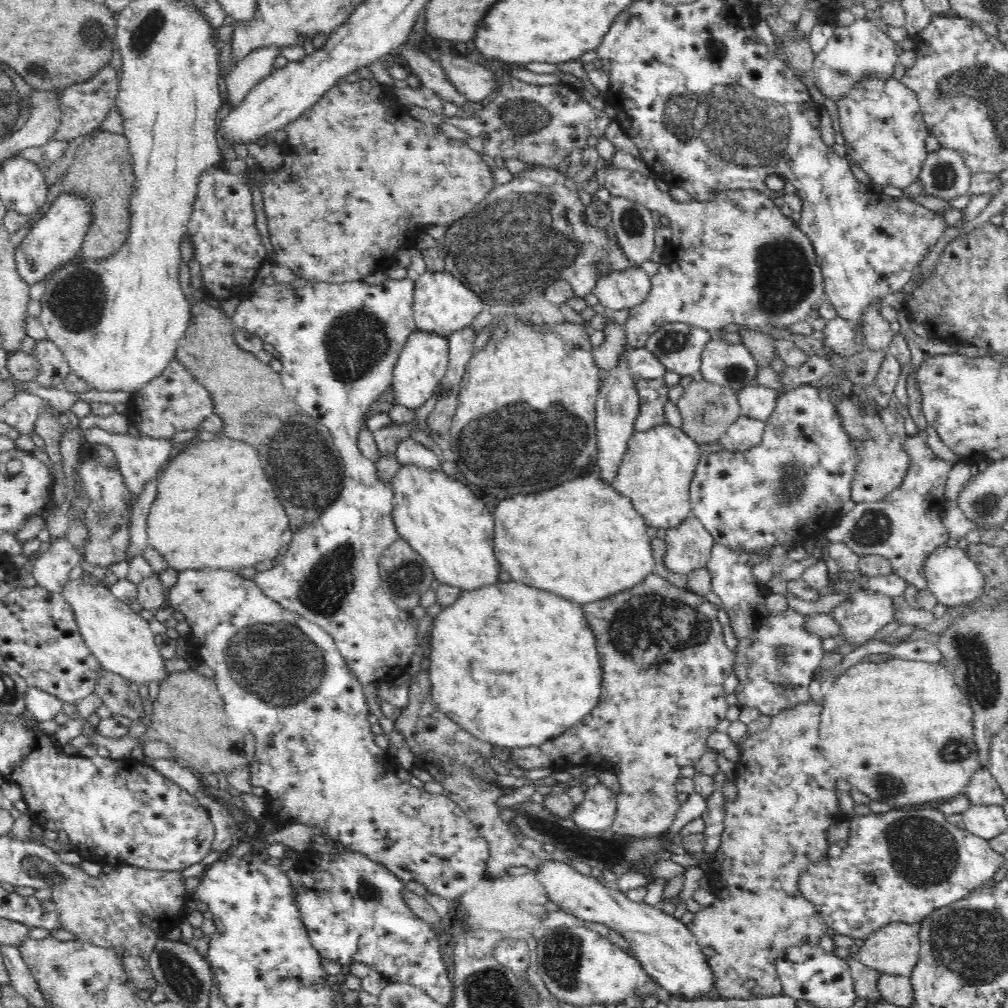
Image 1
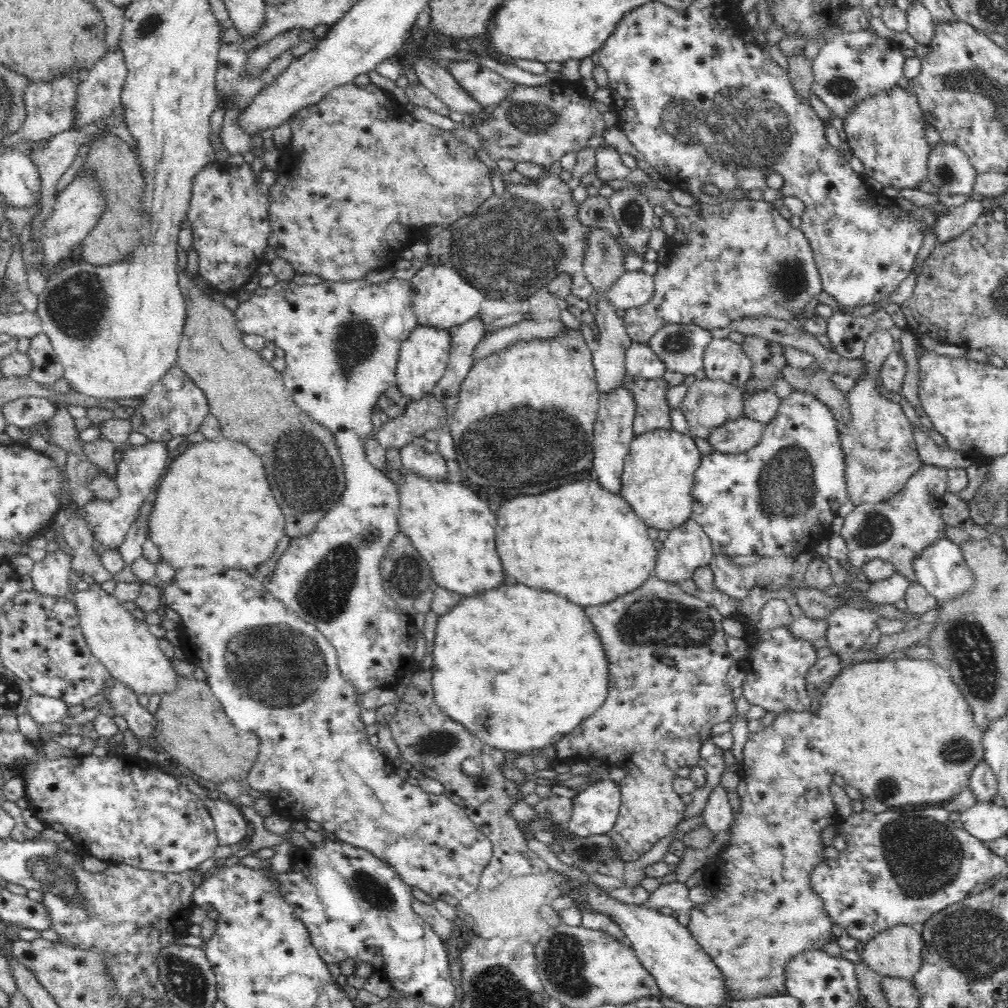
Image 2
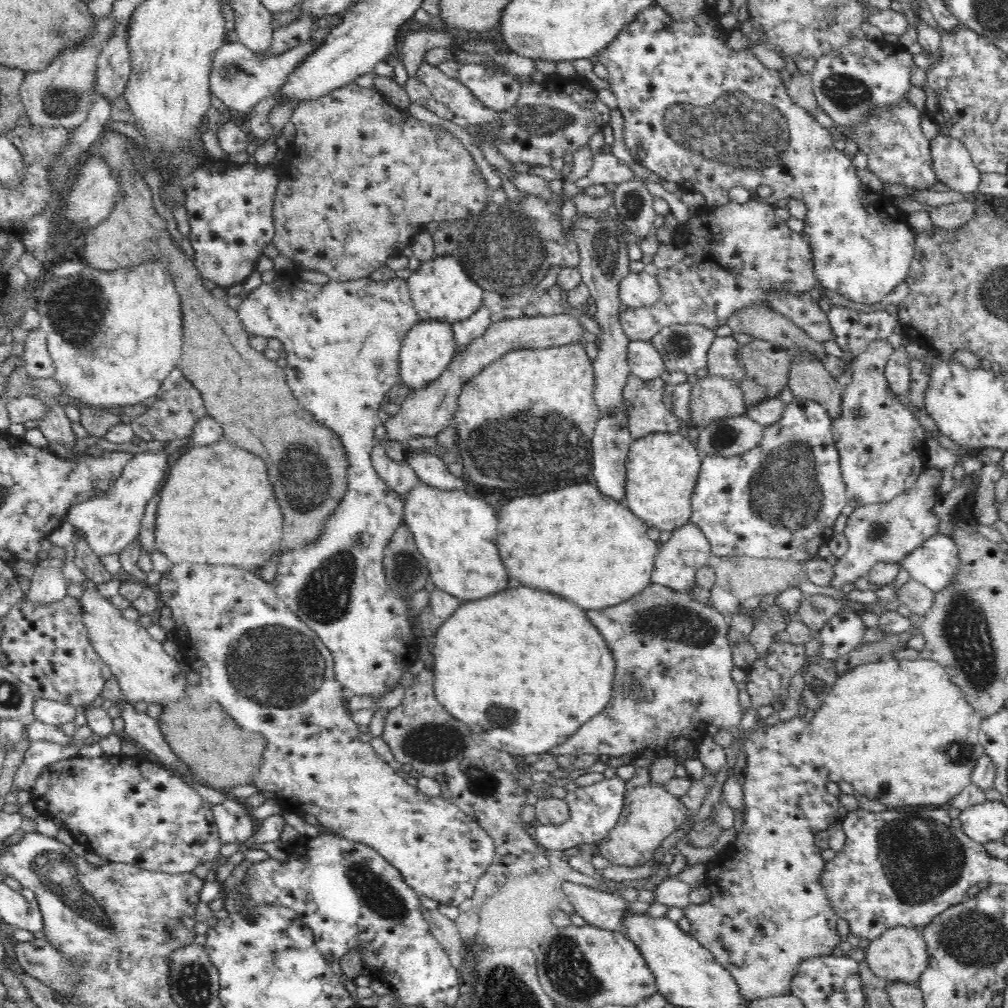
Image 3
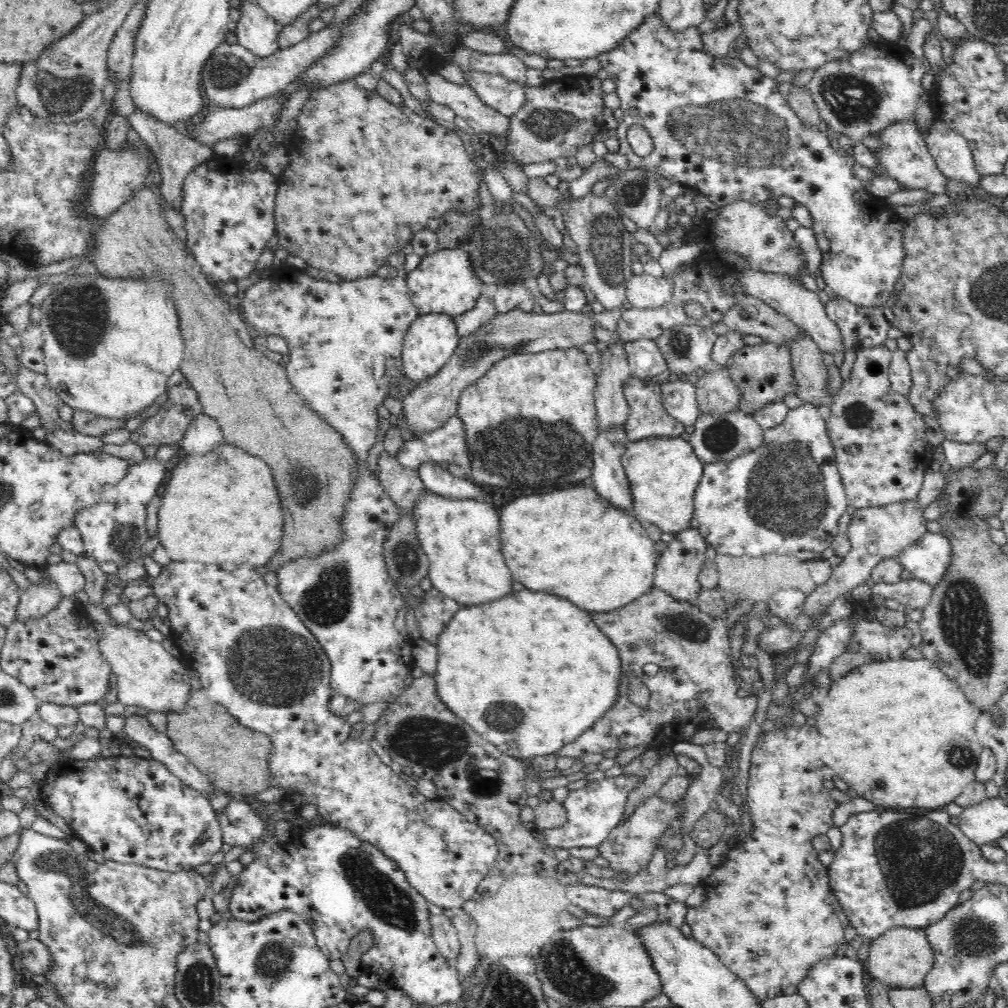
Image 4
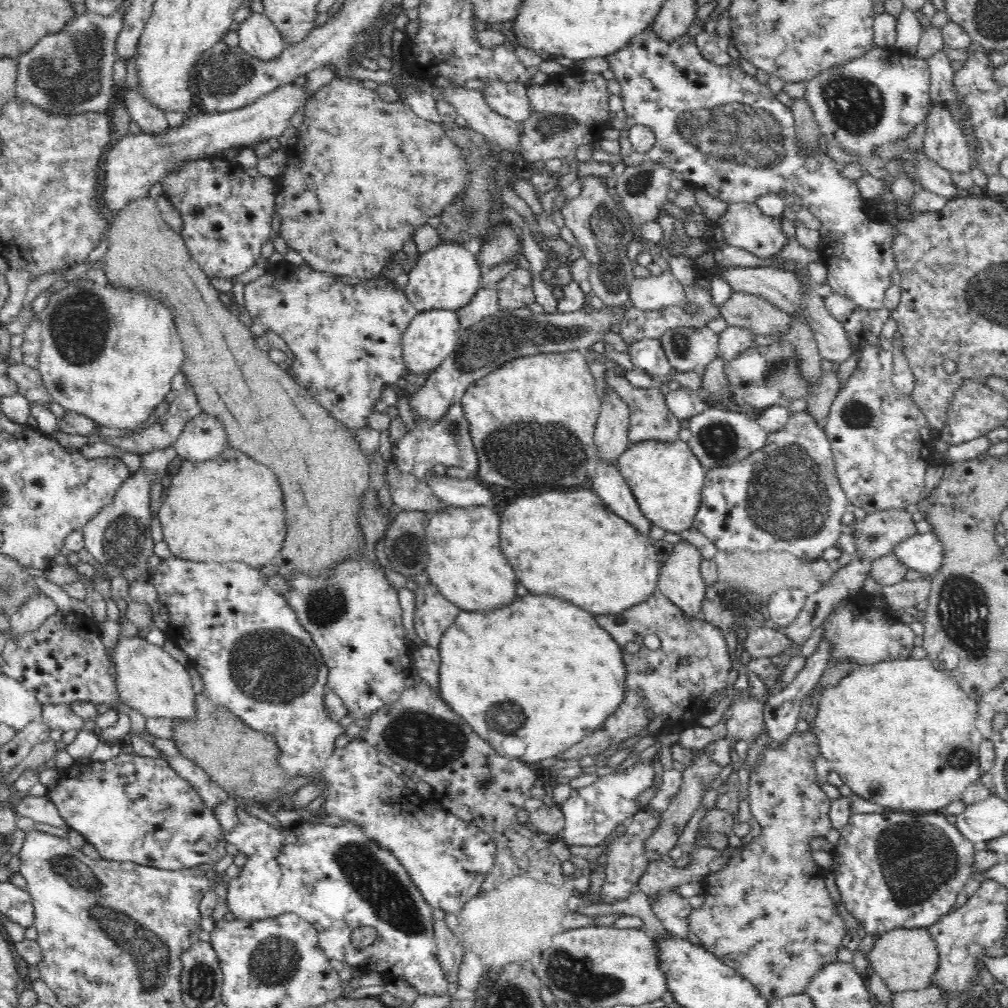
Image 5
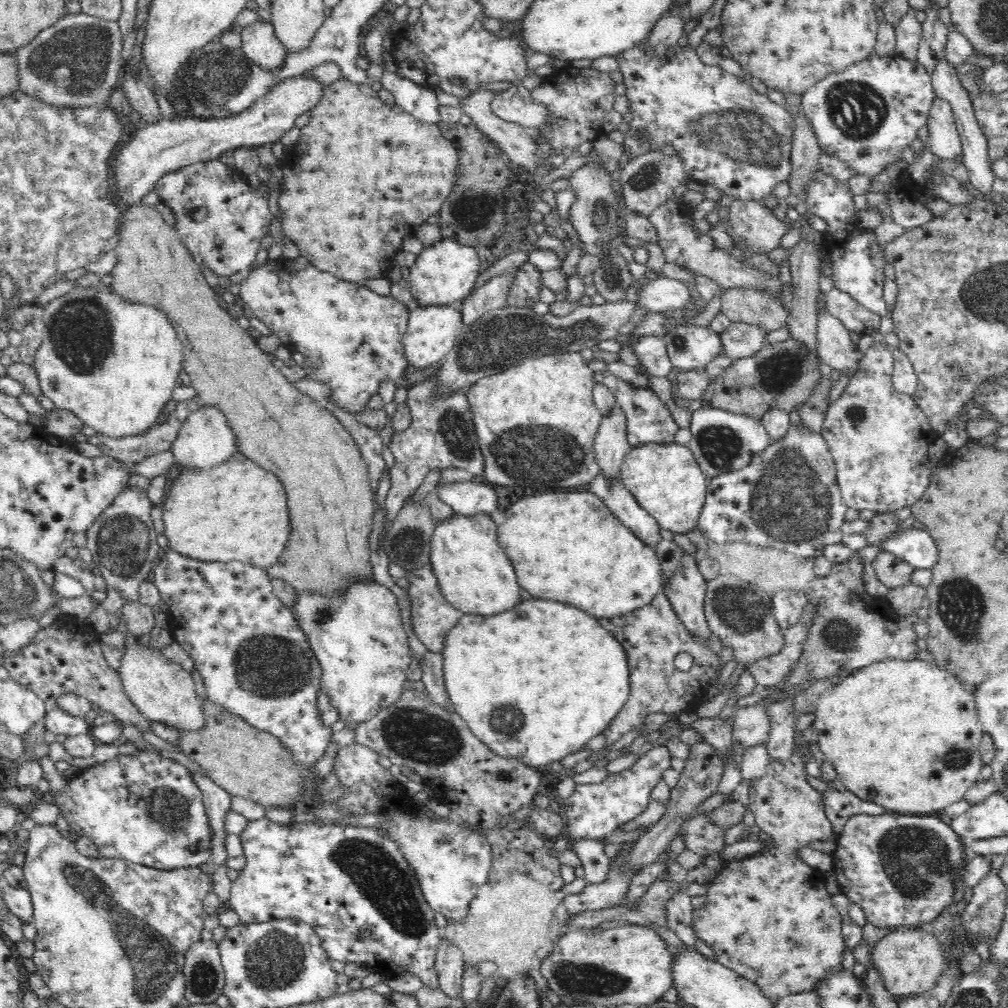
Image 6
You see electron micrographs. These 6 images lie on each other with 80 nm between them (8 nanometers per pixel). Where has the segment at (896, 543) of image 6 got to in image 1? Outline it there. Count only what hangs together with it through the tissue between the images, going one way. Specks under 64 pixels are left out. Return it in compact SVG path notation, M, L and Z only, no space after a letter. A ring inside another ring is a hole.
M942 544L936 552L932 552L926 560L926 579L929 583L929 591L936 595L940 604L949 606L970 604L984 596L987 588L986 575L978 567L978 563L972 561L968 554L958 548L948 548Z

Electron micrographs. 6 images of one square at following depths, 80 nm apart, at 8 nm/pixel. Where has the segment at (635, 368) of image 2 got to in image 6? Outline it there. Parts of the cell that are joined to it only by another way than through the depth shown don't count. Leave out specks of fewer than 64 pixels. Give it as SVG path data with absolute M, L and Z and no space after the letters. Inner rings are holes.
M648 336L633 346L638 364L649 376L672 377L675 372L662 337Z

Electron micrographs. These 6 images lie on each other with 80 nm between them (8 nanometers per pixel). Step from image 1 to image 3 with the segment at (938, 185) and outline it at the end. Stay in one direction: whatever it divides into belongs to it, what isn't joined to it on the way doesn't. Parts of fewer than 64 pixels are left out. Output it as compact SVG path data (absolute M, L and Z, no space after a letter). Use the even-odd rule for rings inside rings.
M939 133L930 146L932 170L937 182L962 195L978 190L981 172L959 140Z

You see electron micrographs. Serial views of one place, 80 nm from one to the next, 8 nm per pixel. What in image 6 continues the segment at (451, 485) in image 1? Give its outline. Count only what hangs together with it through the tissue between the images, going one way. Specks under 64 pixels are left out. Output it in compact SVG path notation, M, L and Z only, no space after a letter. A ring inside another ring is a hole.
M482 511L475 515L454 512L434 523L430 541L431 571L444 598L463 614L490 616L521 601L515 568L498 542L499 521L499 515Z

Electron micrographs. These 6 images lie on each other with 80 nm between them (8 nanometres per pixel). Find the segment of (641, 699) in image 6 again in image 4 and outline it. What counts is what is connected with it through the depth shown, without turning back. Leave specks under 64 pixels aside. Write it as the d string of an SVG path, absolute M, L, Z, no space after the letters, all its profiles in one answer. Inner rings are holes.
M655 585L650 588L650 590L647 590L646 594L642 594L642 596L635 598L632 602L606 612L591 612L591 617L594 624L604 632L604 636L614 644L615 649L618 651L620 661L618 696L615 698L614 704L596 722L593 722L588 729L584 730L584 732L582 732L581 735L578 735L572 742L569 742L567 745L562 746L560 750L557 750L555 752L557 757L566 756L580 759L585 754L602 754L603 752L606 752L606 750L628 750L628 748L632 748L633 746L634 748L644 746L644 748L650 750L655 748L666 748L666 750L670 750L670 748L672 748L674 744L678 744L678 742L692 742L692 738L694 738L700 730L704 730L708 720L714 720L714 727L725 730L733 739L736 739L743 734L742 730L746 730L746 728L752 724L756 712L757 697L750 695L744 698L736 695L739 685L734 678L736 670L734 669L734 662L732 662L732 650L730 649L730 641L728 641L730 640L730 637L728 637L728 633L726 633L728 632L728 628L726 628L725 619L714 617L714 615L706 613L706 611L700 609L695 602L674 598L674 595L666 593L665 590L662 590ZM648 664L656 664L656 666L658 666L658 672L656 672L654 676L648 676L644 671L644 668L646 668ZM630 671L638 678L641 678L642 682L644 682L648 690L650 690L650 698L648 704L646 704L644 708L635 705L628 698L629 680L627 675Z

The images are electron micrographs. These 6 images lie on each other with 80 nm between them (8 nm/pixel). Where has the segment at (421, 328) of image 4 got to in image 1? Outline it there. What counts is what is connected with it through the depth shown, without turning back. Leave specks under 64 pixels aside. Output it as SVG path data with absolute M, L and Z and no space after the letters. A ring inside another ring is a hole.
M414 332L400 353L399 360L393 371L391 382L395 404L406 406L408 410L418 410L438 388L441 380L446 377L449 366L449 342L434 334Z

